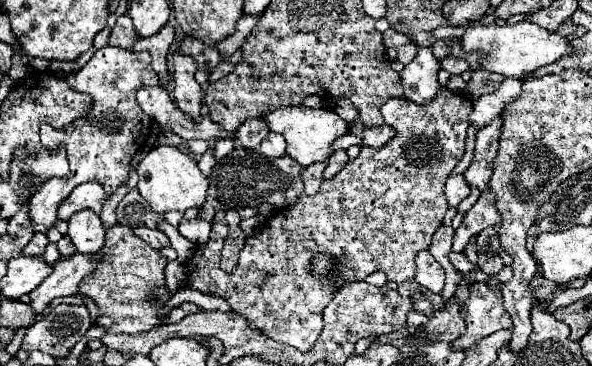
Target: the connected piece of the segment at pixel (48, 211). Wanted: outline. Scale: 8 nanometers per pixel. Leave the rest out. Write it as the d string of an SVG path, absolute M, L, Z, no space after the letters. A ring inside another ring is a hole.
M105 46L97 50L81 70L67 76L67 82L75 90L91 94L95 104L91 118L81 118L79 122L67 126L67 130L51 130L51 126L43 126L41 130L43 148L55 152L65 146L71 170L65 178L45 180L31 196L29 214L37 232L47 232L55 224L55 206L59 206L59 202L63 202L63 198L67 198L67 194L71 194L71 190L83 182L95 180L103 186L107 196L113 196L117 188L129 180L129 162L151 132L151 118L143 114L135 98L137 90L159 84L159 78L155 78L155 70L151 68L151 56L147 52Z

